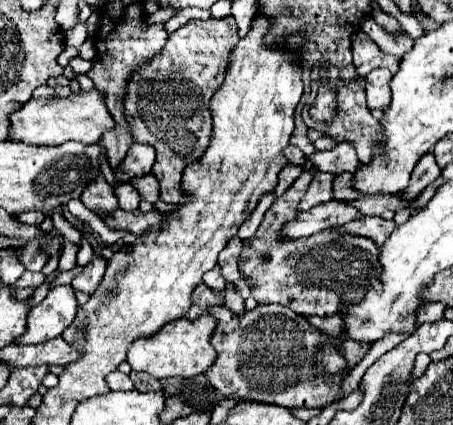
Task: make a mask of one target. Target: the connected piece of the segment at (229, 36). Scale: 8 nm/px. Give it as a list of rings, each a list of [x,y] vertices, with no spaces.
[[[227,16],[221,20],[189,20],[185,26],[169,34],[161,56],[139,68],[127,86],[125,116],[133,128],[135,142],[155,146],[157,160],[153,174],[161,186],[161,200],[189,202],[189,194],[181,190],[183,170],[195,162],[211,140],[209,102],[227,72],[229,52],[237,46],[237,22]]]

